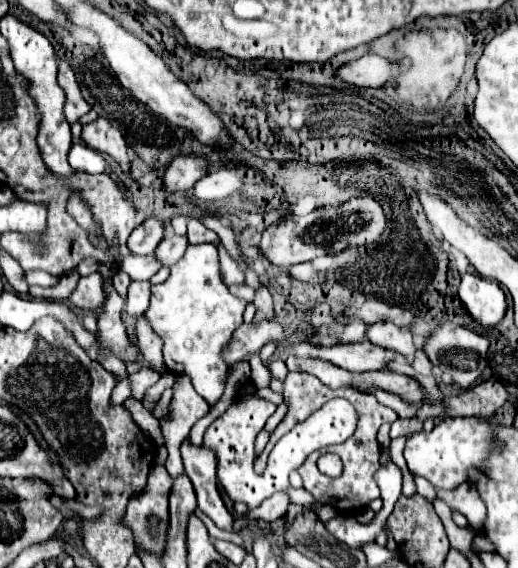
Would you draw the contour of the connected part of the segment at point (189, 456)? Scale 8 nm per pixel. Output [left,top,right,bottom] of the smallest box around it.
[180,439,234,531]

